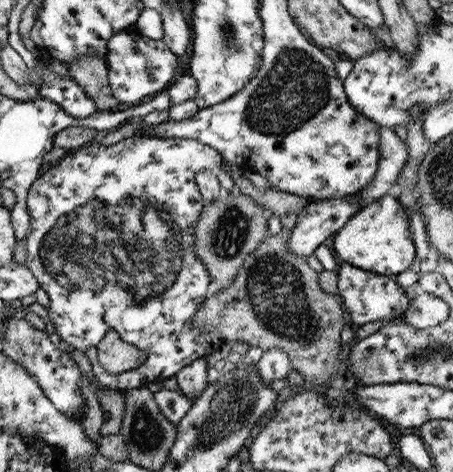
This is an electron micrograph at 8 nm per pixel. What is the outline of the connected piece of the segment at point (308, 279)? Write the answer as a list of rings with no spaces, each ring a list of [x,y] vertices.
[[[281,227],[277,234],[270,235],[267,234],[263,240],[258,244],[258,247],[243,261],[242,266],[238,269],[232,284],[224,290],[218,290],[218,293],[214,297],[207,297],[204,299],[204,303],[200,305],[200,308],[196,309],[194,317],[192,317],[192,322],[188,321],[188,324],[192,324],[192,328],[198,328],[200,334],[204,332],[216,332],[222,342],[232,342],[236,340],[238,342],[247,342],[249,346],[258,346],[262,351],[268,351],[270,349],[280,349],[286,353],[286,358],[288,359],[289,369],[295,369],[301,374],[305,382],[312,382],[316,385],[322,385],[324,382],[328,384],[329,378],[336,374],[336,378],[340,378],[346,370],[346,355],[348,355],[348,350],[352,347],[352,344],[343,344],[339,341],[339,334],[342,328],[344,328],[346,322],[346,312],[342,308],[341,301],[337,295],[326,294],[320,284],[318,284],[317,272],[306,265],[306,259],[300,256],[295,256],[295,254],[289,254],[287,250],[288,236],[290,236],[291,230],[288,228]]]

